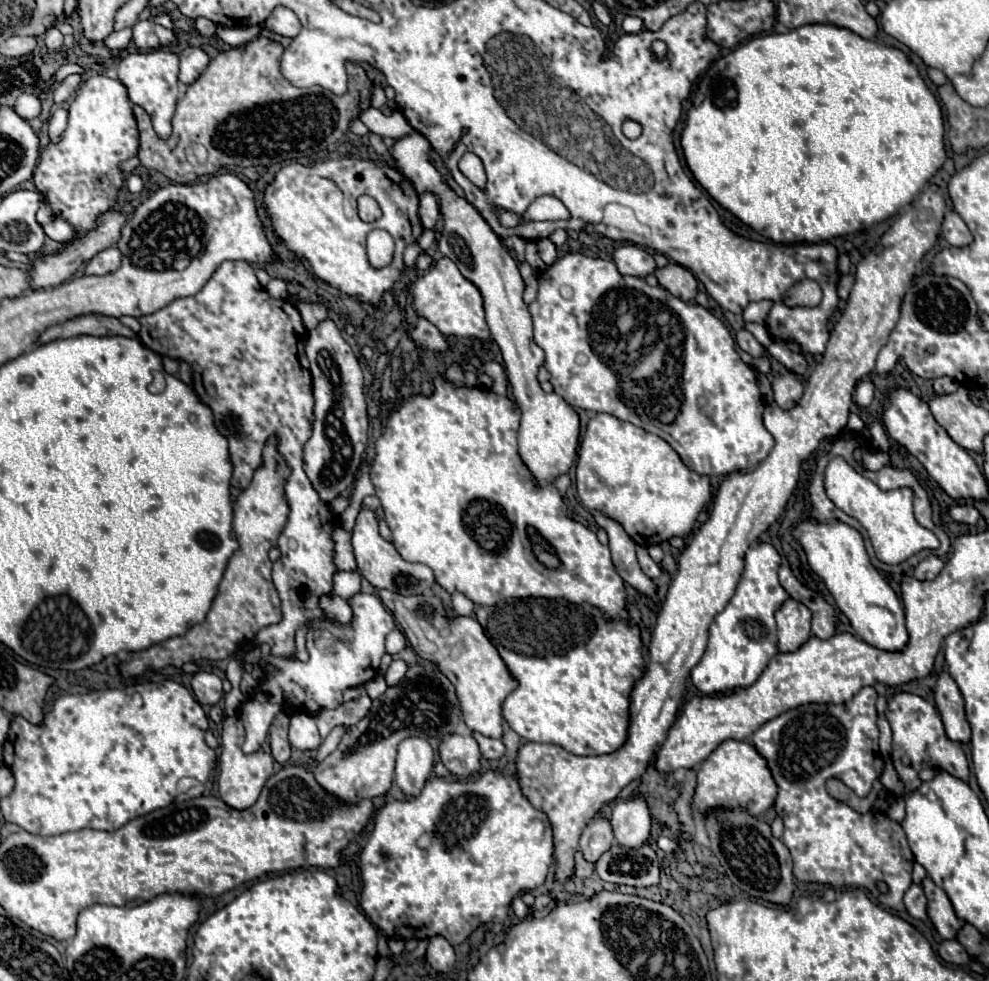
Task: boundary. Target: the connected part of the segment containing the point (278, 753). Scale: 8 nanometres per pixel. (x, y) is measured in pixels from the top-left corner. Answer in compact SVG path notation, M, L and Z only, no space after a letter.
M284 709L272 723L270 727L270 747L272 747L272 757L278 763L286 763L290 759L290 741L288 741L288 723L290 723L290 713Z

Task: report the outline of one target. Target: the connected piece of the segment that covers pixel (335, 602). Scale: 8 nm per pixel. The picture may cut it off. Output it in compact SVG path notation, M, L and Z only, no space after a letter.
M336 593L322 595L320 597L320 609L326 613L326 617L334 617L340 623L348 623L352 619L350 605L342 597L338 597Z

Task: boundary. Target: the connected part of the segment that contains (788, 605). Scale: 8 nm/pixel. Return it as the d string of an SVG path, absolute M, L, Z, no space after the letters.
M788 599L776 611L776 623L778 623L778 651L780 653L792 653L800 649L812 637L810 611L794 599Z

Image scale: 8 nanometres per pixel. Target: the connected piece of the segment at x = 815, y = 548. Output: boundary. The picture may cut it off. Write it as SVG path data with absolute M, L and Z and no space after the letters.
M810 519L794 529L794 537L802 543L812 571L824 579L828 591L836 599L838 609L850 619L850 625L858 637L882 651L902 651L908 641L902 603L894 589L870 563L862 535L840 521L834 525L820 525Z

